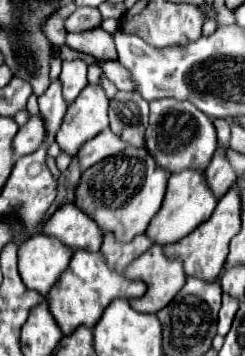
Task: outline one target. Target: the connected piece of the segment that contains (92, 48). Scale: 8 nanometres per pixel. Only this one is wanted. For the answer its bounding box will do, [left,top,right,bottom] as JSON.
[65,27,117,61]

